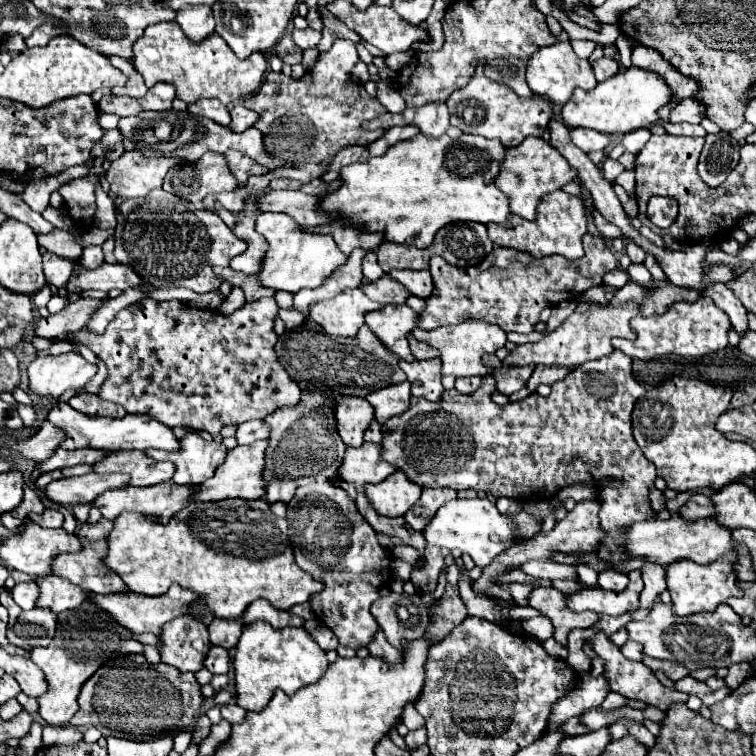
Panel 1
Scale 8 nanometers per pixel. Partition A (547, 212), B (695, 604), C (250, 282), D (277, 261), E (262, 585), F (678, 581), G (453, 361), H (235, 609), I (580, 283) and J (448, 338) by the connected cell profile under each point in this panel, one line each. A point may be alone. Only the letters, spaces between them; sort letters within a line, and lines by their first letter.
A
B F
C
D
E H
G J
I

